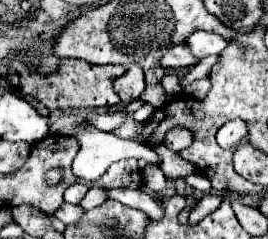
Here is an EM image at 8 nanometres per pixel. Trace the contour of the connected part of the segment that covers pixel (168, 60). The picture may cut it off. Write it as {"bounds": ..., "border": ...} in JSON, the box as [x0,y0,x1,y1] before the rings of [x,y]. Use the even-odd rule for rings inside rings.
{"bounds":[163,42,199,68],"border":[[[187,42],[177,44],[175,48],[171,48],[165,56],[163,56],[163,68],[187,68],[187,66],[195,66],[199,60],[193,56],[191,48],[187,46]]]}

